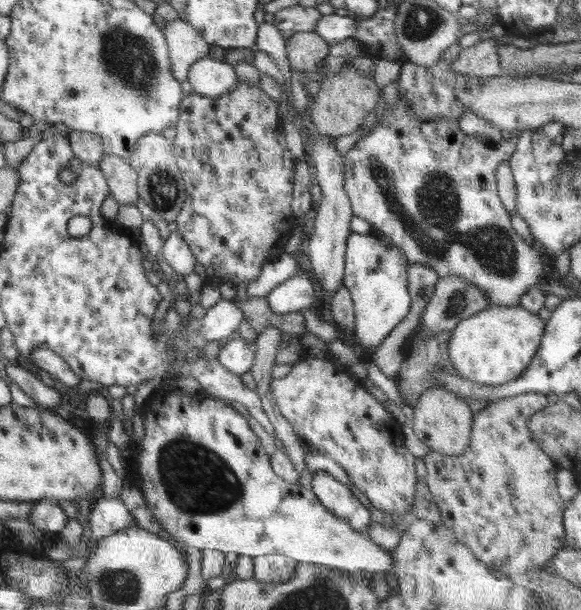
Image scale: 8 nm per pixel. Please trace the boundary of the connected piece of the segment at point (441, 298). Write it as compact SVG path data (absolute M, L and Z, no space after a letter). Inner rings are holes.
M447 276L440 278L436 283L434 294L429 299L428 304L424 307L421 314L421 338L429 338L442 332L449 333L460 321L465 321L473 314L479 313L486 307L490 306L491 302L487 299L487 295L483 294L475 284L472 284L467 278L460 276Z

